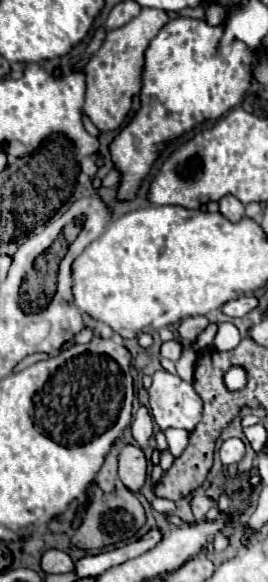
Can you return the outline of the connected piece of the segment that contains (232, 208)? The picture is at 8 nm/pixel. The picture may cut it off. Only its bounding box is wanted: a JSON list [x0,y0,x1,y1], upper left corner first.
[219,197,245,223]

